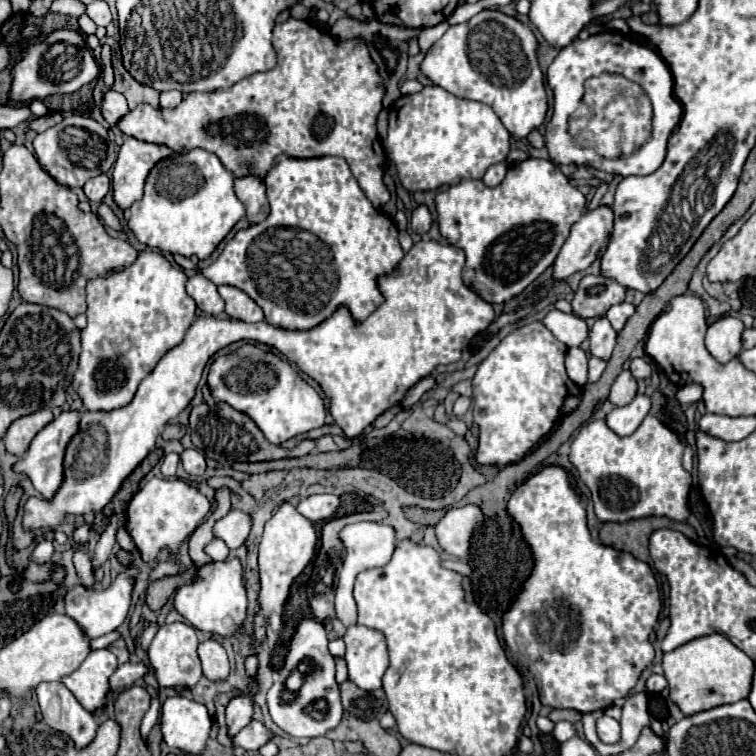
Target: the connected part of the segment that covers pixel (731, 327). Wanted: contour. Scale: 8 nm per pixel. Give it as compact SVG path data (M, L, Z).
M724 315L724 317L720 317L716 323L712 323L708 327L706 349L710 351L710 355L716 361L728 363L742 349L742 343L740 343L742 331L744 331L744 325L742 325L742 321L738 317Z

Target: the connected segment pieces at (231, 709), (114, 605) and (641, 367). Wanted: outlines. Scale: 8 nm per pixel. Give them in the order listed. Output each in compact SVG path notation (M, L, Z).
M248 695L244 697L234 697L230 705L226 707L226 725L228 725L228 737L232 739L246 723L252 721L252 699Z
M128 563L128 565L122 567L120 575L106 589L94 589L94 587L84 587L84 585L72 587L64 595L66 615L76 619L76 623L84 629L84 633L90 639L106 635L106 633L118 629L124 623L126 615L128 615L128 609L130 609L130 603L132 603L132 589L134 589L138 573L140 573L140 569L134 563Z
M632 359L630 371L632 371L634 379L648 379L652 375L653 368L648 359Z

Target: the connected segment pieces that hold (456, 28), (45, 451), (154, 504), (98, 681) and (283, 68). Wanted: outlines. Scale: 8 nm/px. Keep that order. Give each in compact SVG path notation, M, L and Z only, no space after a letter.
M484 9L478 15L474 15L470 21L460 23L460 25L452 25L428 49L424 61L420 63L420 73L424 77L428 77L434 85L440 85L442 89L446 89L448 93L452 93L456 97L490 105L499 115L509 133L523 139L544 123L546 111L548 111L548 97L546 97L538 57L536 57L536 47L538 47L538 41L528 25L524 25L518 19L508 17L500 11Z
M64 411L60 417L56 417L52 423L48 423L32 439L26 455L12 465L12 471L26 475L32 481L32 485L36 487L36 491L40 491L46 499L50 499L56 493L56 489L60 487L60 483L64 479L64 475L62 475L62 459L64 459L64 451L66 451L68 441L78 431L78 421L80 421L80 415L76 411Z
M152 477L130 501L128 505L128 533L134 539L138 551L142 553L142 559L150 563L160 549L168 547L172 551L178 549L178 545L194 533L198 523L208 515L210 501L192 485L180 481L180 479L156 479Z
M110 649L92 651L84 663L70 675L62 679L62 683L74 693L80 705L88 711L104 705L108 693L108 677L116 671L118 659Z
M290 17L286 23L274 27L272 45L278 55L278 65L272 71L254 73L252 77L234 83L226 91L192 91L174 109L156 109L142 103L134 111L130 111L116 127L124 135L132 135L148 143L166 145L176 153L196 147L210 151L234 177L254 175L264 179L266 173L278 163L276 159L280 155L294 159L344 157L370 203L374 203L374 207L378 209L384 207L390 199L390 193L382 183L382 167L386 157L382 141L378 139L376 117L382 109L386 87L382 83L382 77L378 75L378 65L372 61L366 43L362 39L336 41L334 37L310 25L308 21L298 21Z

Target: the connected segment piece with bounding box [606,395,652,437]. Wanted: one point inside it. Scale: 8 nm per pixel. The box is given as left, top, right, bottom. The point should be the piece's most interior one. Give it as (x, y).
(625, 420)

